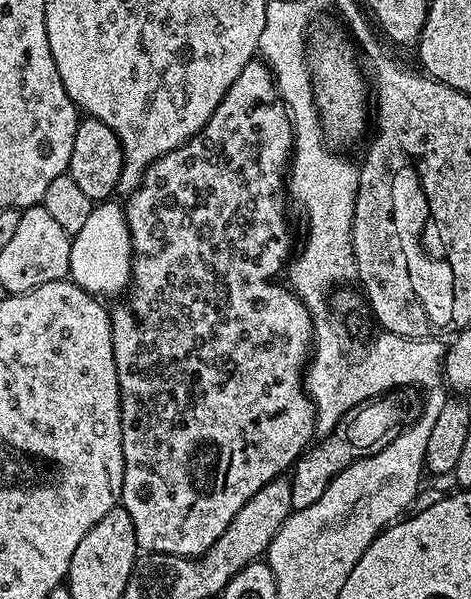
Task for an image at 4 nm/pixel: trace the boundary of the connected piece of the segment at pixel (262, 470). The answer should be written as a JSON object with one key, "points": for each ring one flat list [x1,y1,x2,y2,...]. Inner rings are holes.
{"points":[[255,60,249,62,244,68,244,72,240,72,240,76,236,76,236,80,232,80,232,86,228,88,224,100,220,100,216,112,212,112,212,116,208,122,204,124,204,128,200,128,200,132,196,132,188,141,184,144,180,144,172,152,168,152,164,156,157,158,144,172,141,184,139,184,139,186,125,199,124,209,126,211,126,223,128,224,128,232,132,240,132,252,134,256,130,260,130,284,124,294,126,302,122,302,118,307,113,307,113,309,110,310,110,327,112,328,114,359,116,360,116,368,118,369,118,391,122,393,124,484,122,485,120,504,126,509,128,516,132,518,132,528,136,532,139,551,152,554,175,554,181,558,193,558,205,554,208,548,212,548,212,544,216,544,216,540,220,540,220,536,224,536,224,532,228,528,228,524,232,524,236,512,240,512,240,508,244,508,244,504,248,504,248,500,252,500,252,496,256,496,256,492,260,492,260,488,264,488,264,484,268,484,276,477,285,475,287,471,303,457,302,449,309,444,310,437,315,437,316,415,314,412,314,402,311,400,309,394,306,393,306,384,304,381,308,359,312,354,314,319,310,317,308,308,302,303,301,298,295,296,293,290,287,288,285,285,282,285,282,287,277,286,274,282,270,282,270,278,276,277,281,270,283,273,284,267,287,265,288,259,292,254,292,249,290,250,290,222,286,219,286,202,288,203,288,167,290,165,293,148,294,123,290,121,290,113,287,112,286,106,283,104,282,97,278,91,278,86,274,83,274,73,270,71,270,67,267,66,265,62]]}

